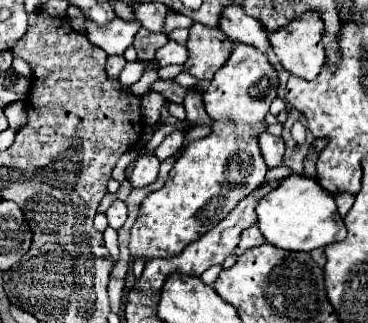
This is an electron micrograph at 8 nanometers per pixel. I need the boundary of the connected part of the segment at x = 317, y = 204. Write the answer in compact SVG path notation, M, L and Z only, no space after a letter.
M295 173L285 177L277 189L267 193L259 201L257 215L257 225L265 241L287 251L313 251L317 247L325 247L347 237L347 229L341 215L337 213L333 195L323 191L315 179Z

